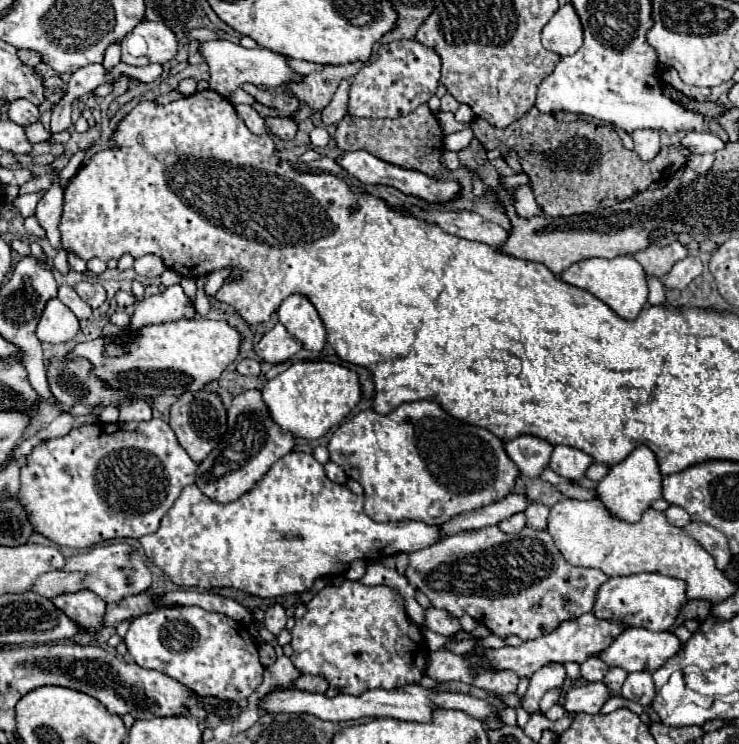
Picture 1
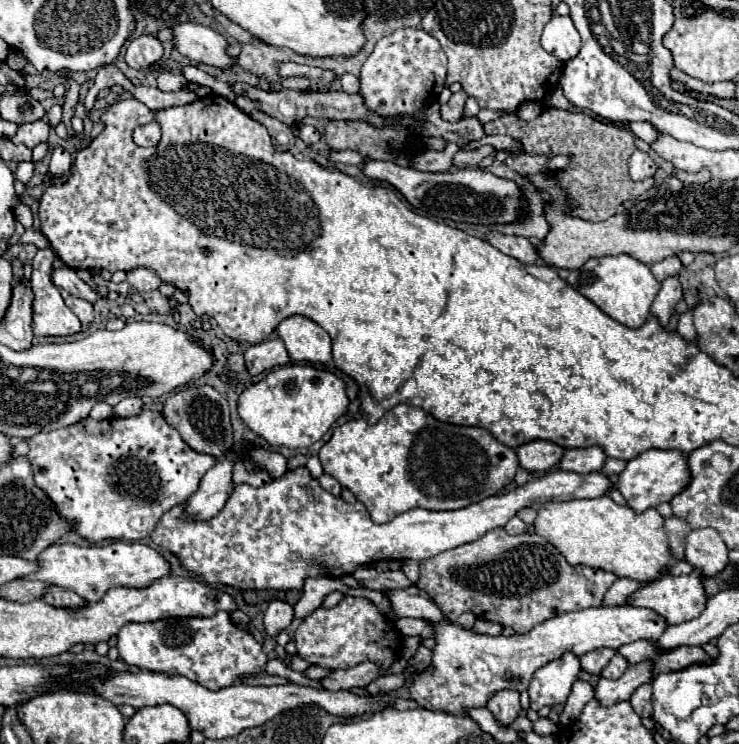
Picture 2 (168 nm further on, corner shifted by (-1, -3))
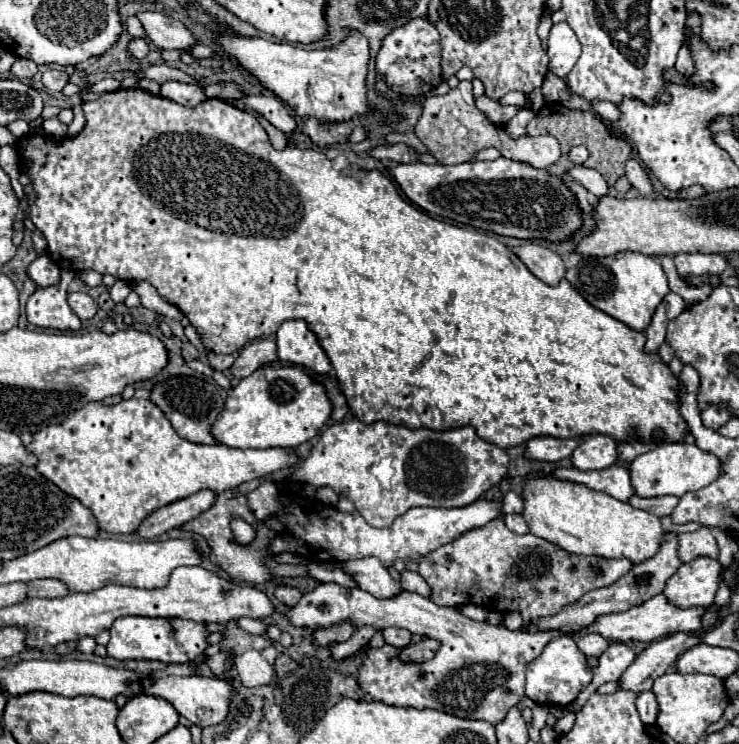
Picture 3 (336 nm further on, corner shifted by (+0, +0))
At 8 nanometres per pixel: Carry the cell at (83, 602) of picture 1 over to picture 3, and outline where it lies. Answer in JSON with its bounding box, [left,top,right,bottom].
[28,579,68,597]

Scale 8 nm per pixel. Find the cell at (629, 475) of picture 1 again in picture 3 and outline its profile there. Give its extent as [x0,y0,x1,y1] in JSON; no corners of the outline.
[628,443,720,497]

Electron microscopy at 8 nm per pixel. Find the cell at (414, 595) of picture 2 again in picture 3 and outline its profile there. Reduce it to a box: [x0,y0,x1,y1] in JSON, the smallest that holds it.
[342,557,402,599]

